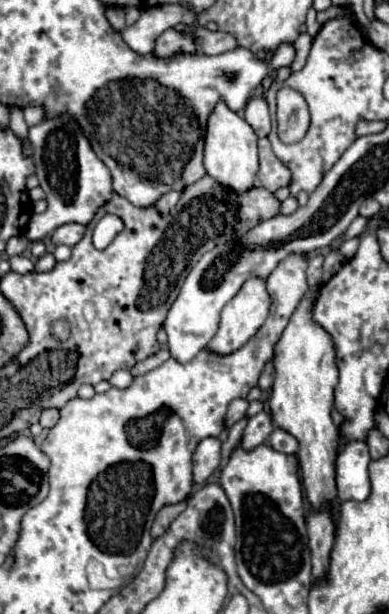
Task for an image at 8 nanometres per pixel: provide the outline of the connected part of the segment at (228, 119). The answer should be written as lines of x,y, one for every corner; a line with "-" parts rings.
217,102
211,118
207,120
205,134
205,170
225,188
245,192
255,186
257,176
257,134
237,112
229,110
225,102

